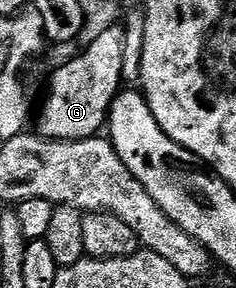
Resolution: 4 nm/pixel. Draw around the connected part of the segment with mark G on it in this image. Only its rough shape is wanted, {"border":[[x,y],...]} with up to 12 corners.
{"border":[[104,28],[53,75],[36,130],[91,139],[123,87],[126,28]]}

